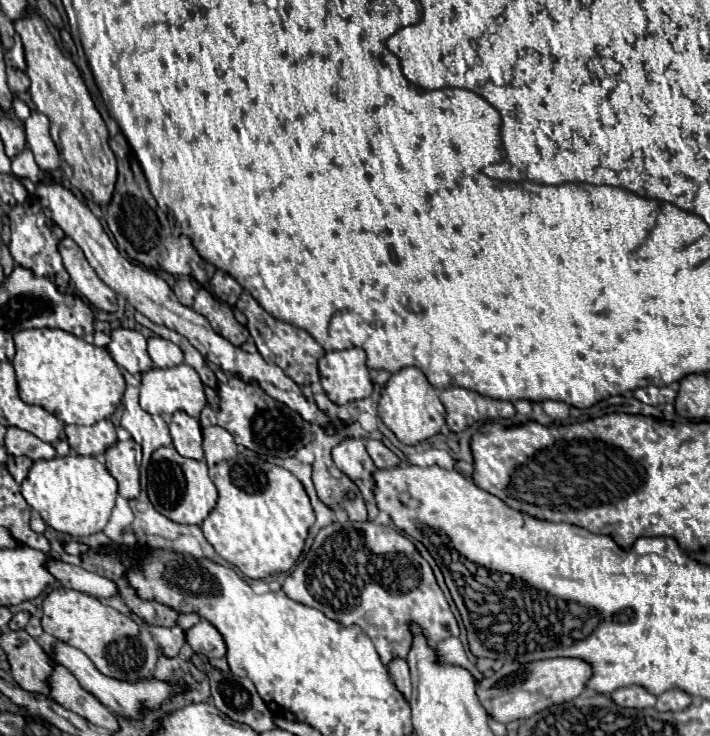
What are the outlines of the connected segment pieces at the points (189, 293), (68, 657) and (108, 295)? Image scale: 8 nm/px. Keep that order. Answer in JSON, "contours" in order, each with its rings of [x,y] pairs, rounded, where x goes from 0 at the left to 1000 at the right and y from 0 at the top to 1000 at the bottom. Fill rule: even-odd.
{"contours":[[[[251,379],[251,382],[245,385],[245,398],[248,398],[248,404],[251,404],[251,409],[254,409],[256,414],[270,417],[270,406],[273,406],[276,393],[270,390],[270,385],[268,385],[265,379]]],[[[76,871],[76,874],[70,876],[70,885],[73,885],[73,890],[76,890],[76,898],[85,901],[85,904],[90,904],[101,917],[107,917],[110,928],[113,928],[121,939],[132,942],[132,947],[138,947],[141,955],[146,955],[146,958],[149,958],[152,963],[158,963],[163,971],[172,971],[172,974],[180,974],[180,977],[197,977],[197,974],[200,974],[197,961],[208,961],[208,963],[211,963],[211,961],[223,961],[245,936],[251,936],[251,933],[245,933],[245,931],[239,931],[239,928],[220,925],[220,923],[203,923],[203,925],[194,925],[194,928],[177,928],[177,925],[166,925],[166,923],[149,920],[149,917],[144,917],[144,914],[132,906],[132,901],[130,901],[113,882],[99,879],[99,876],[87,874],[87,871]]],[[[90,322],[85,327],[85,346],[87,346],[90,363],[99,371],[99,379],[104,385],[104,390],[110,393],[110,398],[124,412],[130,412],[135,420],[144,420],[152,425],[163,423],[163,417],[166,417],[163,398],[138,379],[132,365],[124,360],[118,344],[99,322]]]]}

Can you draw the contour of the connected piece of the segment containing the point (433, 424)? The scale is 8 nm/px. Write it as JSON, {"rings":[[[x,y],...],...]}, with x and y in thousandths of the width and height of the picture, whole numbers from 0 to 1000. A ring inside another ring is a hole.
{"rings":[[[589,499],[563,501],[546,515],[538,531],[538,539],[532,548],[532,564],[541,572],[541,577],[561,594],[563,602],[589,605],[592,599],[614,591],[625,577],[628,558],[617,542],[617,534],[620,531],[603,520],[600,510]]]}

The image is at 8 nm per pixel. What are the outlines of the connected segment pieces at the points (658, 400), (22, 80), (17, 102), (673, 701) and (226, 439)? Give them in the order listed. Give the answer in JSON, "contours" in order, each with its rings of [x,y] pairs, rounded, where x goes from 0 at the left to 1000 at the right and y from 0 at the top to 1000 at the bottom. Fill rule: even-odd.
{"contours":[[[[904,526],[893,531],[893,539],[910,550],[935,550],[935,548],[949,548],[952,531],[944,526]]],[[[14,94],[14,96],[11,96],[11,115],[14,115],[14,121],[23,124],[23,126],[37,126],[37,124],[39,124],[39,105],[37,105],[31,96]]],[[[24,133],[18,137],[14,152],[21,154],[24,160],[35,164],[42,158],[44,149],[32,136]]],[[[958,936],[935,939],[924,950],[927,950],[924,958],[921,958],[924,966],[961,966],[975,955],[975,947],[969,942],[963,942],[963,939],[958,939]]],[[[285,580],[285,594],[287,594],[287,621],[290,629],[313,629],[321,624],[330,624],[335,618],[330,594],[313,583],[313,580]]]]}

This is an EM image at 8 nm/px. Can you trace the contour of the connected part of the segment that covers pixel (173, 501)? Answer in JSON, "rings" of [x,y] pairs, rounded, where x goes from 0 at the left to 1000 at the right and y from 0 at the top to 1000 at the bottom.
{"rings":[[[228,607],[214,615],[208,632],[208,675],[223,697],[256,713],[282,713],[293,697],[301,692],[307,667],[293,648],[293,635],[287,626],[262,624],[251,618],[242,607]]]}

